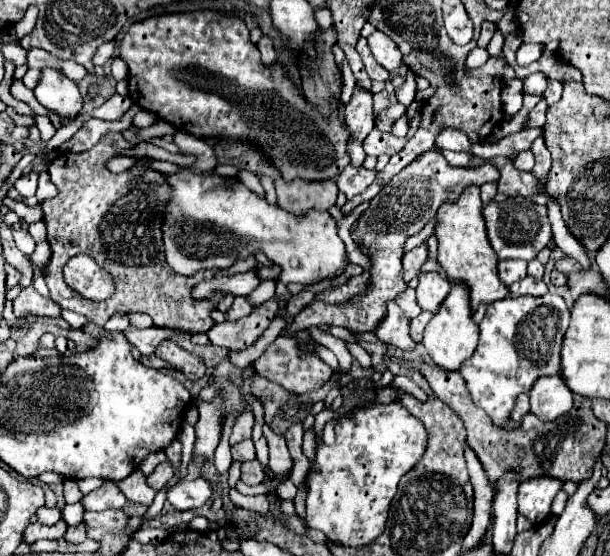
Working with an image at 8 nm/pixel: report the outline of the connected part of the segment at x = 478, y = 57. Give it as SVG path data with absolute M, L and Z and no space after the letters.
M475 47L475 49L469 53L469 57L467 57L467 65L469 65L469 67L481 67L487 59L489 59L487 49L477 49L477 47Z

